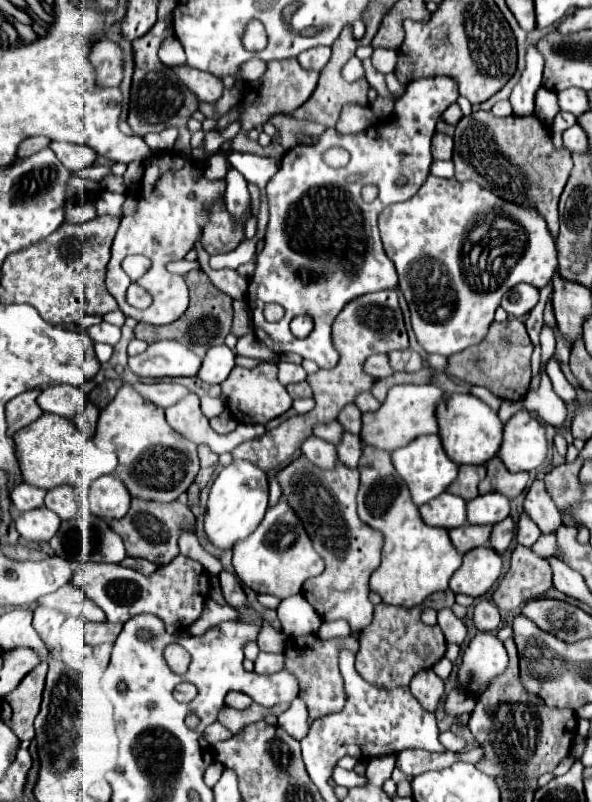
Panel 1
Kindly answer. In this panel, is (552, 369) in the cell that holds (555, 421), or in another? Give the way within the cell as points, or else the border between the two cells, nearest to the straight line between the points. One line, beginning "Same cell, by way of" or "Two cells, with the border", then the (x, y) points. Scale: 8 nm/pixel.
Two cells, with the border (545, 371), (552, 382), (554, 393), (568, 407)

